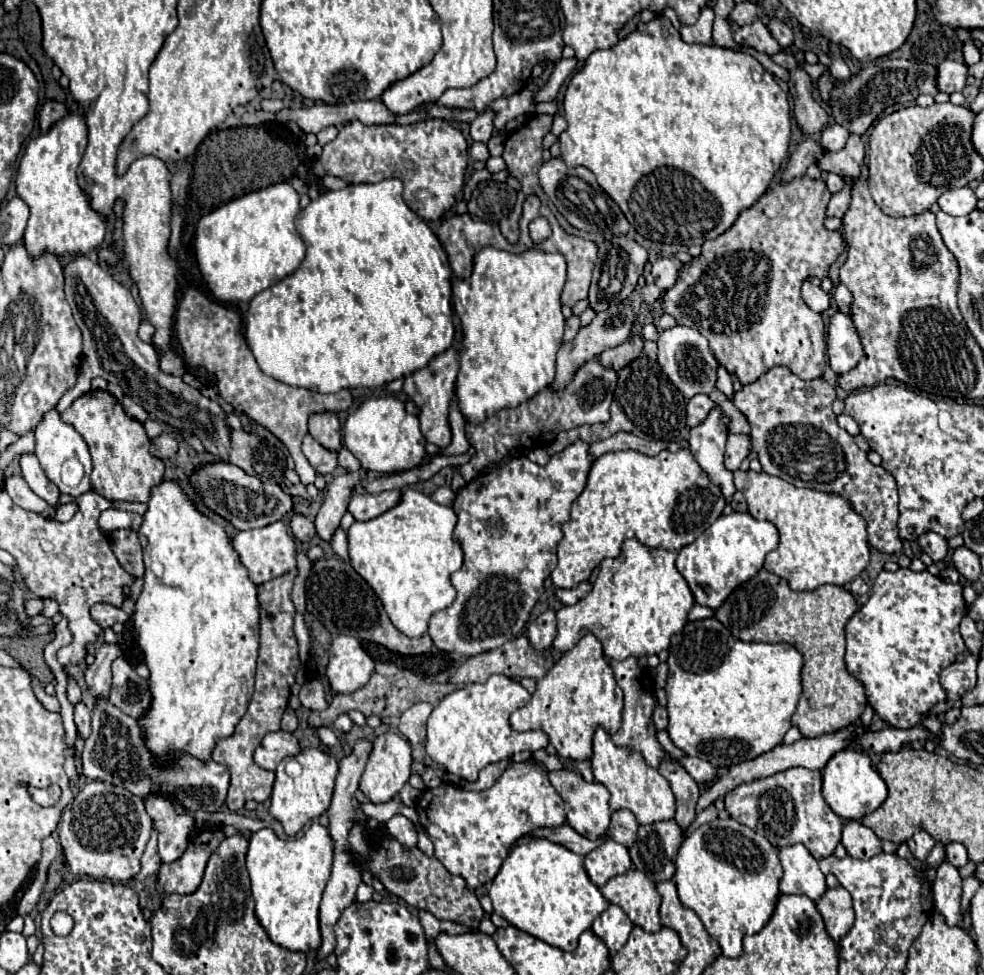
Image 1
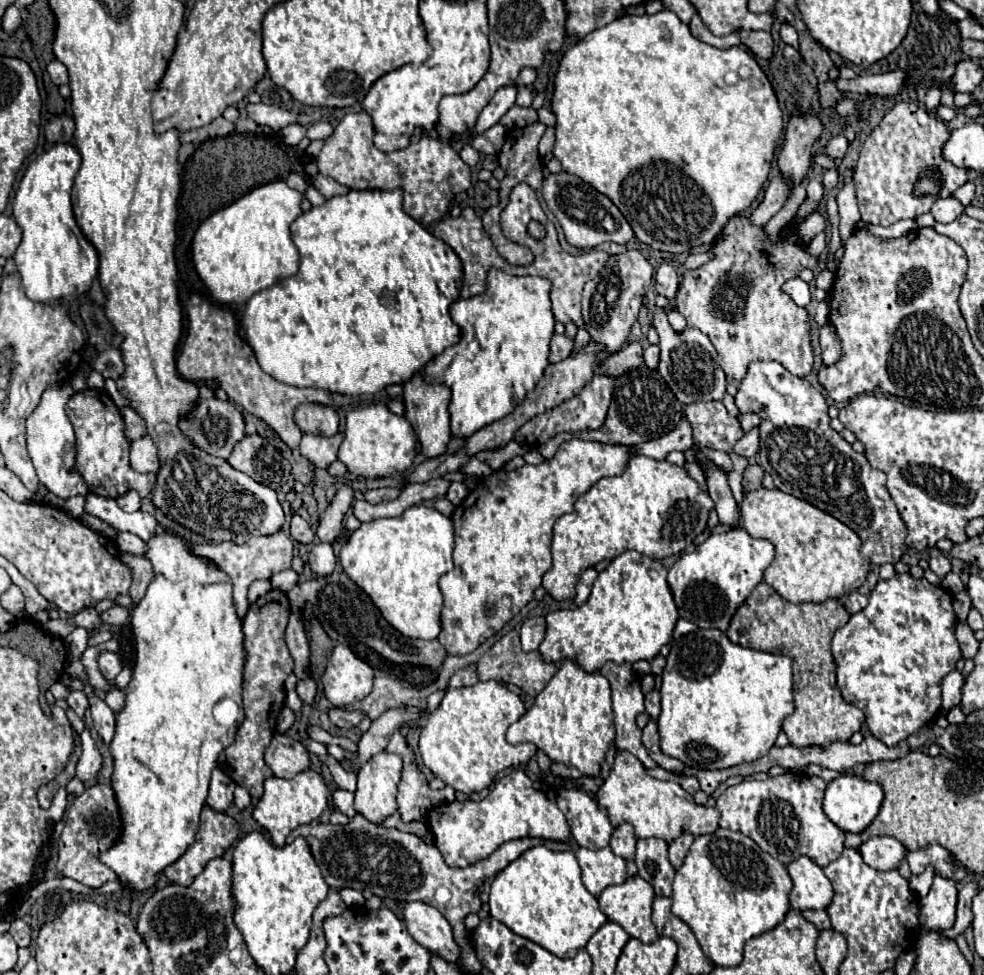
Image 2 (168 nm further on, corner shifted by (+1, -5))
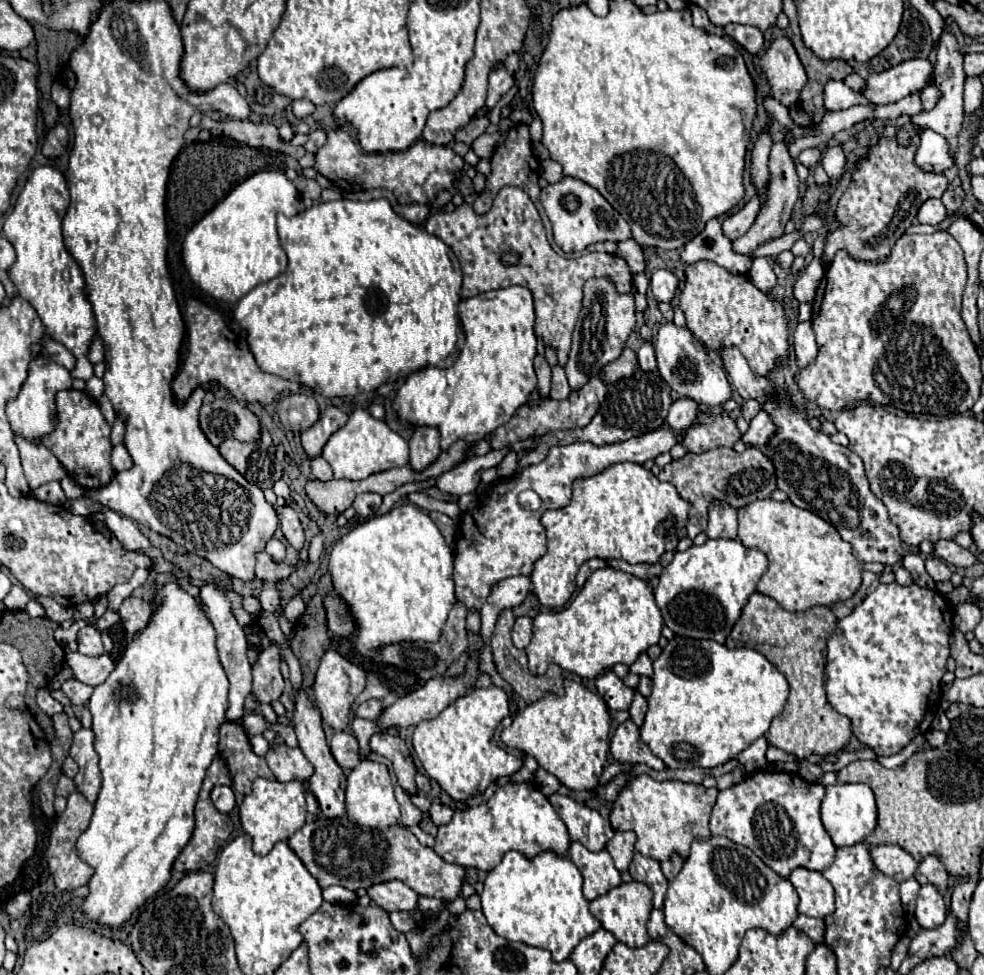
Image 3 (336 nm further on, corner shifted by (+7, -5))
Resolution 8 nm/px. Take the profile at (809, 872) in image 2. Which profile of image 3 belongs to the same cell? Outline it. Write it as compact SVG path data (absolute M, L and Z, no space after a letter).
M797 868L789 876L791 884L795 886L801 902L799 912L813 918L825 918L835 908L835 892L829 880L821 872Z

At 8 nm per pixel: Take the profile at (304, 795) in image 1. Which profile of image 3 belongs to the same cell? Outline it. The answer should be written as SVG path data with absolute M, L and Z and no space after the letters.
M257 778L253 782L253 790L239 806L241 826L247 836L253 840L253 852L259 856L265 856L271 852L275 842L287 840L293 832L297 832L305 824L305 792L301 782L279 782L279 780L265 780Z

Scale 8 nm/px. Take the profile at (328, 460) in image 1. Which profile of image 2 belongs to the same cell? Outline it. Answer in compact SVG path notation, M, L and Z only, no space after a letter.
M303 434L299 452L301 452L301 456L305 456L315 468L327 470L329 464L337 460L337 452L339 452L341 440L343 440L341 434L335 434L335 436L331 436L331 438L323 438L323 436L315 436L315 434Z

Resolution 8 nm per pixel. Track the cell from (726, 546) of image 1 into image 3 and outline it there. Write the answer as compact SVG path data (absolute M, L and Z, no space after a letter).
M707 540L701 546L675 552L673 562L663 568L659 586L655 588L655 602L665 626L685 638L717 640L723 644L765 570L765 554L745 548L739 540Z

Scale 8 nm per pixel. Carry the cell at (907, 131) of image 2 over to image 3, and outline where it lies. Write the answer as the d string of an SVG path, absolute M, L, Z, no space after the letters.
M883 126L877 144L871 146L867 158L861 162L859 170L853 174L849 188L837 202L835 220L841 222L839 230L827 230L821 266L829 266L839 250L845 250L853 260L877 264L887 260L893 244L903 236L903 232L913 224L919 206L927 198L941 198L947 188L947 178L943 174L923 172L913 162L919 138L913 144L901 146L895 142L899 128Z

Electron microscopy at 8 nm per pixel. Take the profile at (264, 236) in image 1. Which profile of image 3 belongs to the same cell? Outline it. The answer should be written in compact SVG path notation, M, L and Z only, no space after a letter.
M257 172L243 180L203 216L183 240L183 262L191 280L209 296L237 302L257 284L269 282L287 268L287 256L277 236L277 214L297 214L297 188L283 172Z

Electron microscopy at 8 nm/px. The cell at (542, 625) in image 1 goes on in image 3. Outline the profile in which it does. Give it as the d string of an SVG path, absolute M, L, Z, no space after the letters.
M521 616L515 620L513 628L511 628L511 640L517 648L525 648L531 642L531 618Z

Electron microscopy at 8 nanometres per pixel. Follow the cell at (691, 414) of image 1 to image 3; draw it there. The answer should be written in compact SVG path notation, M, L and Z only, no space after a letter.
M717 412L699 414L681 444L689 452L701 454L719 446L733 446L737 440L741 440L741 432L737 430L735 420L729 418L725 412Z

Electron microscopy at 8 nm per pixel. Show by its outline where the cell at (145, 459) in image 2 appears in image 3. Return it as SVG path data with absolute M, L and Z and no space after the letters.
M123 444L113 446L111 466L113 466L113 470L115 470L115 472L121 472L121 470L127 470L127 468L131 468L131 466L133 466L131 456L129 456L129 452L125 450L125 446L123 446Z

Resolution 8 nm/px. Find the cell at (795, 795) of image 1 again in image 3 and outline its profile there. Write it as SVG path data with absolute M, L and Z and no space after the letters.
M757 772L743 782L721 790L711 814L711 834L725 836L751 848L773 872L787 878L793 868L823 872L833 864L835 844L821 824L821 800L825 788L789 772Z

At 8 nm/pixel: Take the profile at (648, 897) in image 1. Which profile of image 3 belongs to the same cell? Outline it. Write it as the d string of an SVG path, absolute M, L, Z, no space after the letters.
M631 882L631 884L621 884L613 890L609 890L605 896L595 898L589 908L591 914L601 922L601 926L605 930L609 930L619 942L631 946L631 948L641 948L649 942L649 934L645 930L645 924L649 920L649 914L653 910L651 904L653 892L649 890L649 886L645 886L643 882Z

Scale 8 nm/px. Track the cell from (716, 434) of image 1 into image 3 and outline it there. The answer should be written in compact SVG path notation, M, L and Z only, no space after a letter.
M715 502L709 508L709 538L737 538L737 510L723 502Z

